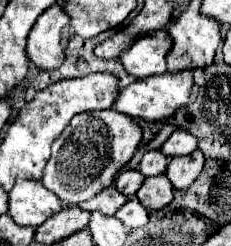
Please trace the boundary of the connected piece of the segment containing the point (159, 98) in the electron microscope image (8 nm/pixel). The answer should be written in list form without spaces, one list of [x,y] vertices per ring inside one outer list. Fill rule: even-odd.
[[[177,72],[175,76],[171,74],[159,74],[159,76],[149,76],[143,80],[135,80],[135,84],[123,88],[117,94],[117,100],[113,102],[113,108],[125,116],[131,118],[143,118],[147,122],[159,122],[167,120],[173,116],[175,110],[187,104],[189,94],[193,86],[193,72]]]

